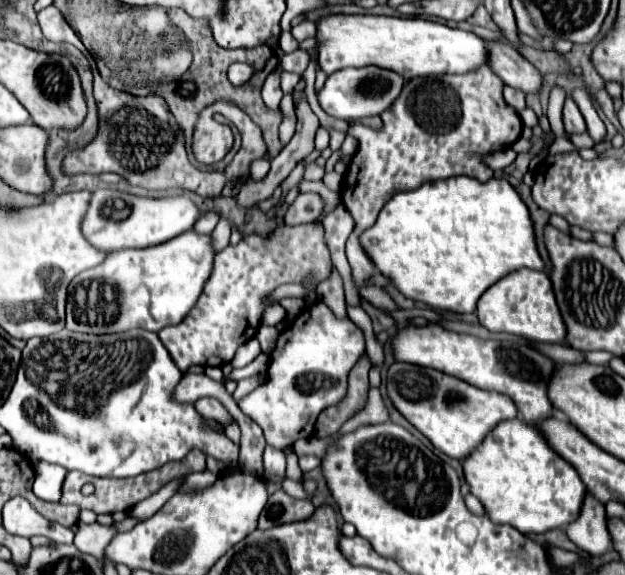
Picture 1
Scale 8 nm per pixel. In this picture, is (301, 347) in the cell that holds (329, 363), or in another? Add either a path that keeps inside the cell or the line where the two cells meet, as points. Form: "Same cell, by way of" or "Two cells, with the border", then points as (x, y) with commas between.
Same cell, by way of (330, 362)

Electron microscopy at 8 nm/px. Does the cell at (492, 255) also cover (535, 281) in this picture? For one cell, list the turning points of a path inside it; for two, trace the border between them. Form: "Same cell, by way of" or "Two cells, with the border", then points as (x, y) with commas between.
Two cells, with the border (482, 295), (488, 289), (491, 289), (491, 286), (499, 282), (501, 278), (505, 278), (505, 276), (517, 270), (528, 268), (545, 271)

